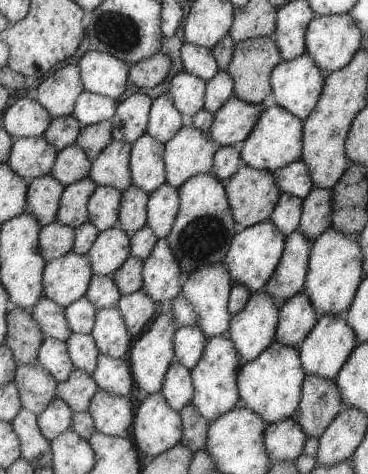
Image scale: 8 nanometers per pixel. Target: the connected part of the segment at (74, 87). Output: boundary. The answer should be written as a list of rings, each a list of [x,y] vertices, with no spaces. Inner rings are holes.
[[[67,64],[55,70],[41,82],[37,91],[36,99],[49,110],[49,114],[54,117],[73,115],[77,98],[86,91],[81,67]]]

